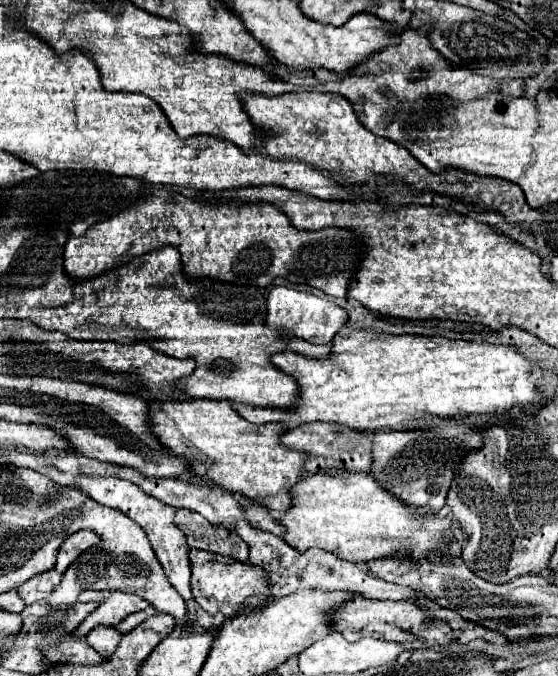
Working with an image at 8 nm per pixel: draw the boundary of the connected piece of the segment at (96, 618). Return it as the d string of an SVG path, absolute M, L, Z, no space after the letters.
M110 591L108 597L100 603L100 607L94 613L90 613L76 627L76 635L86 635L96 625L116 625L126 615L136 613L136 611L138 611L138 597L136 595L122 593L122 591Z

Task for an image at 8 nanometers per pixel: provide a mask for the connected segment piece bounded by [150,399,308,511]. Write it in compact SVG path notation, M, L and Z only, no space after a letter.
M166 401L150 403L152 431L160 443L174 455L184 455L196 475L202 475L226 491L240 491L250 499L260 499L272 511L288 511L292 507L290 489L302 479L306 451L282 447L286 429L282 423L254 425L234 411L230 401Z

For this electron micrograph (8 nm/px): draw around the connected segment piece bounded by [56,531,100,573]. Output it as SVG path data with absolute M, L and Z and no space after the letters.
M78 531L74 535L70 535L62 545L60 545L60 551L58 551L58 559L56 559L56 571L58 573L64 573L68 569L68 565L82 553L86 551L88 547L96 545L100 539L96 533L92 531Z

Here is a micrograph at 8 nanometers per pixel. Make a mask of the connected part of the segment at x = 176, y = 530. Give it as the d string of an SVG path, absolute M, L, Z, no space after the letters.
M76 475L76 485L80 491L84 491L86 495L90 495L92 499L96 499L102 505L120 509L122 513L126 513L130 519L134 519L144 533L148 535L148 541L158 557L158 561L162 563L168 581L176 587L176 591L186 599L188 605L188 625L194 625L194 599L192 599L192 591L190 591L190 549L186 543L186 535L180 531L180 527L176 527L174 523L174 515L178 509L168 507L166 503L160 503L158 499L154 499L152 495L140 491L140 487L136 487L134 483L128 483L126 479L114 479L114 477L100 477L100 479L92 479L92 475Z

